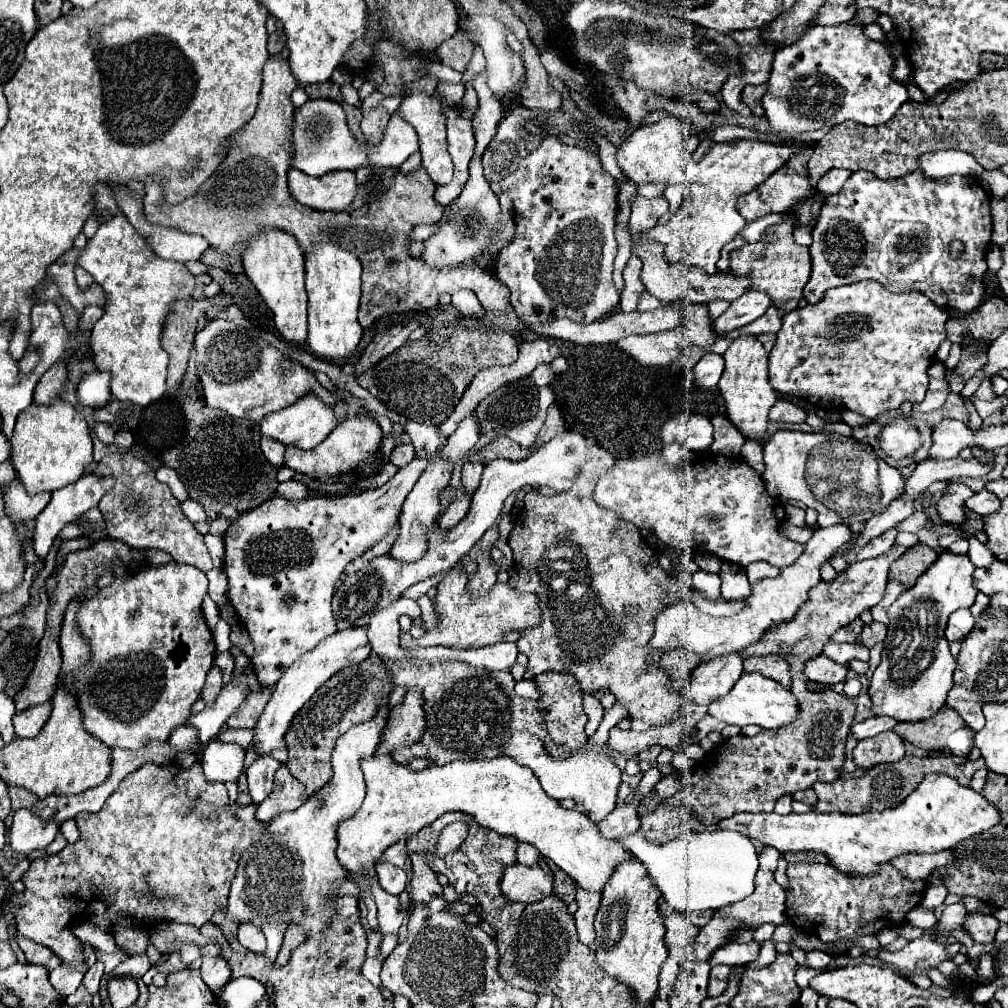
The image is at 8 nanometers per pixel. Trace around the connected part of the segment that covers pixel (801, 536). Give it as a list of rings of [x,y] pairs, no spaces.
[[[788,525],[788,527],[784,527],[782,533],[784,533],[788,539],[792,539],[792,541],[806,543],[806,541],[812,537],[814,527],[794,527],[794,525]]]

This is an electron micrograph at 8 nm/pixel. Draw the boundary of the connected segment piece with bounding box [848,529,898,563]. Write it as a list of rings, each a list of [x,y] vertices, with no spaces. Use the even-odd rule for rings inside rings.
[[[890,529],[890,531],[882,533],[880,537],[872,539],[872,543],[868,543],[868,547],[862,547],[860,551],[854,551],[852,557],[848,557],[850,563],[854,563],[854,561],[862,561],[862,559],[866,559],[866,557],[878,557],[878,555],[886,553],[886,551],[894,545],[896,535],[898,535],[898,529]]]

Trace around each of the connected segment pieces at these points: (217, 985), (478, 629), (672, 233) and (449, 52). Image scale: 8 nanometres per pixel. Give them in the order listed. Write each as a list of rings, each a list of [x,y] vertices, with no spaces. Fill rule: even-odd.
[[[204,957],[202,979],[210,989],[222,989],[232,977],[232,969],[224,957]]]
[[[452,571],[450,575],[446,575],[438,585],[438,595],[436,595],[436,613],[438,613],[440,625],[434,629],[428,629],[426,635],[420,639],[414,639],[412,635],[402,633],[400,637],[402,647],[406,649],[414,649],[416,645],[418,647],[444,645],[454,649],[484,647],[484,645],[500,643],[506,631],[520,631],[524,627],[534,627],[540,623],[540,609],[534,593],[518,595],[508,583],[496,583],[488,595],[476,599],[468,595],[466,583],[468,583],[466,571]]]
[[[704,139],[696,151],[696,161],[700,165],[698,181],[686,187],[684,201],[676,215],[672,215],[666,225],[656,225],[648,235],[664,245],[670,263],[688,263],[704,267],[706,271],[716,271],[720,249],[746,225],[746,219],[736,211],[736,199],[766,181],[794,153],[798,153],[798,149],[798,145],[764,139],[734,139],[728,143]]]
[[[454,35],[448,41],[444,41],[440,47],[436,47],[438,59],[456,71],[466,71],[472,51],[474,51],[474,45],[466,41],[464,35]]]

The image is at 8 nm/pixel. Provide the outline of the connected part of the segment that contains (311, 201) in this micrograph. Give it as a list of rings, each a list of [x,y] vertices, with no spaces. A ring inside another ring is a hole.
[[[288,169],[288,187],[290,193],[304,205],[320,211],[344,211],[352,199],[356,197],[356,175],[354,171],[330,171],[322,177],[310,177],[306,173],[300,173],[298,169]]]

